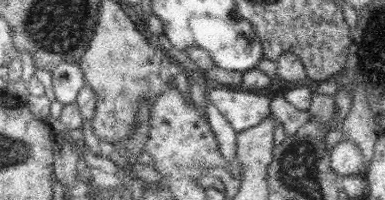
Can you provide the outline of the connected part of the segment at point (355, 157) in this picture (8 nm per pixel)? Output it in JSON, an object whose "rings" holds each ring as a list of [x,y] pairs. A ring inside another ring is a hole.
{"rings":[[[341,139],[330,151],[330,167],[336,171],[338,178],[344,175],[363,175],[360,168],[364,165],[360,147],[352,139]]]}

